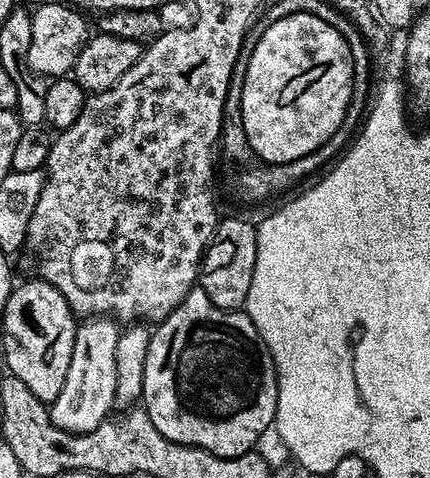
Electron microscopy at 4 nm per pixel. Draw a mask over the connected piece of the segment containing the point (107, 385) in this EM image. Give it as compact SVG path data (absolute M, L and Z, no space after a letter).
M106 315L83 320L75 328L68 379L64 379L60 395L56 395L56 399L48 405L50 418L52 423L56 423L56 427L69 433L87 433L96 431L96 427L100 427L100 423L111 416L115 408L116 339L119 332L119 326Z

